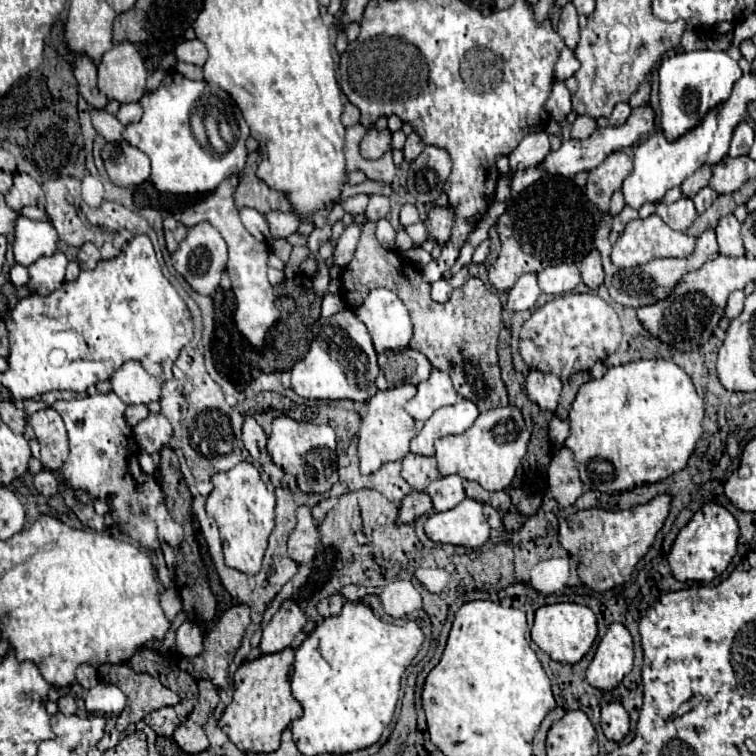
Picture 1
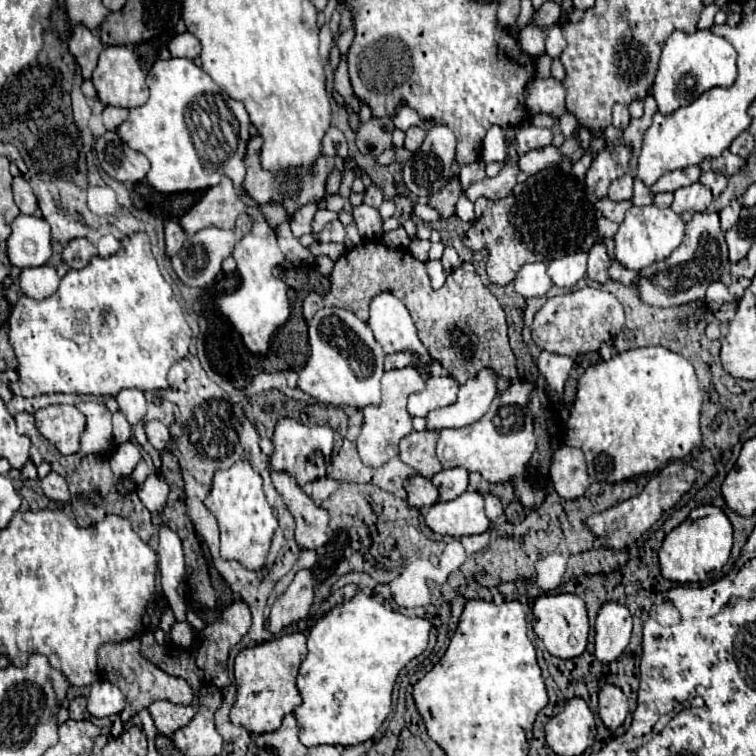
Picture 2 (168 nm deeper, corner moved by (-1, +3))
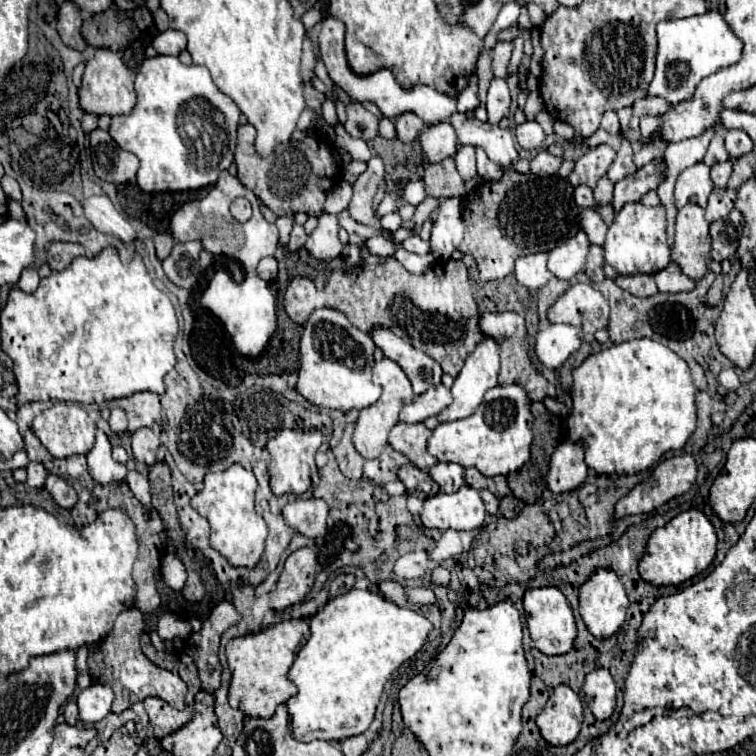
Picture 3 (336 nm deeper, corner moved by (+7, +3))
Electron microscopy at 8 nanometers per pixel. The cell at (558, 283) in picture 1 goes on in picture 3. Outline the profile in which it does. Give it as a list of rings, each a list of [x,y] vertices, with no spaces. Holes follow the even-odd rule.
[[[578,232],[574,238],[566,240],[562,246],[558,246],[550,252],[548,270],[560,280],[574,278],[584,268],[584,262],[588,256],[588,246],[590,246],[590,242],[588,242],[586,234]]]

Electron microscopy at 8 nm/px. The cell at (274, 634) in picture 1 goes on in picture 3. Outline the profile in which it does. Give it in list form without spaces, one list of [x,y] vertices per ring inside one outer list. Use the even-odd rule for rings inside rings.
[[[300,548],[284,564],[276,590],[270,592],[270,608],[274,612],[300,604],[312,590],[316,578],[316,556],[310,548]]]

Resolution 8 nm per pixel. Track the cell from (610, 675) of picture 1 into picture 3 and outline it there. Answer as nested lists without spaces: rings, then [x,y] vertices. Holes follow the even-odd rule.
[[[596,570],[590,580],[580,586],[578,610],[588,632],[598,640],[606,640],[618,632],[628,606],[624,586],[612,570]]]

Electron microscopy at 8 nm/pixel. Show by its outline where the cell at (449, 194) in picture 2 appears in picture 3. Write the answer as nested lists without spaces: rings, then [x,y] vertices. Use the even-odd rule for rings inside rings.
[[[446,158],[440,164],[426,164],[422,178],[426,182],[426,194],[432,198],[464,196],[464,182],[456,170],[454,158]]]

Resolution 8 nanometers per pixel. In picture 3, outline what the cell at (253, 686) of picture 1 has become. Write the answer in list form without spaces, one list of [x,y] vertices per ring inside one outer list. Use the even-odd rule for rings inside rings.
[[[286,620],[258,634],[230,640],[226,644],[226,658],[232,672],[228,692],[230,706],[242,710],[250,718],[270,718],[276,706],[288,702],[288,698],[296,694],[296,686],[288,680],[288,670],[308,638],[310,628],[306,620]]]

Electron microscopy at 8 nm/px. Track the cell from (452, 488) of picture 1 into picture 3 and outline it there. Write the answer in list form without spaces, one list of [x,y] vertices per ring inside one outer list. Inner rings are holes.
[[[438,462],[428,472],[434,478],[434,482],[440,486],[440,492],[444,494],[452,494],[464,484],[464,468],[460,464]]]

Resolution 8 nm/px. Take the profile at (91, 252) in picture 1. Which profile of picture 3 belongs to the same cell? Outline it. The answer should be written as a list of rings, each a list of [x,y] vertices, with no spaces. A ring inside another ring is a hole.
[[[52,242],[48,248],[48,266],[52,270],[66,270],[76,256],[82,256],[86,250],[80,244],[70,242]]]

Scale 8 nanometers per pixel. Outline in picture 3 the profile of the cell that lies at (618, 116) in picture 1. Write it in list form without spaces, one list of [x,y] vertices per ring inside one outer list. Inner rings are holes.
[[[608,110],[604,116],[602,116],[602,128],[610,134],[618,134],[620,132],[620,124],[618,124],[618,116],[614,110]]]

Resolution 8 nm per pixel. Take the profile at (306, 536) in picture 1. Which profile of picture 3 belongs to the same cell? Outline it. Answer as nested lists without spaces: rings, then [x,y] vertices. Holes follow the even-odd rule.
[[[292,500],[282,510],[284,520],[290,528],[306,538],[318,538],[326,535],[326,518],[328,518],[328,504],[324,500]]]

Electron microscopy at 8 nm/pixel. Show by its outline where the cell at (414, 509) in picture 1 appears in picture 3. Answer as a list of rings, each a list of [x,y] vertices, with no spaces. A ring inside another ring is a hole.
[[[406,464],[398,470],[398,478],[402,480],[402,484],[406,486],[406,492],[410,496],[436,496],[438,494],[438,484],[426,474],[422,472],[420,468],[412,466],[412,464]]]

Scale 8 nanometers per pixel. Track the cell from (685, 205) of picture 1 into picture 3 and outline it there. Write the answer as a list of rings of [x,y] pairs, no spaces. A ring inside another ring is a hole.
[[[702,162],[686,168],[678,180],[676,180],[676,188],[674,188],[674,206],[682,208],[686,204],[698,204],[702,208],[706,208],[708,196],[712,194],[714,184],[710,180],[710,168]]]

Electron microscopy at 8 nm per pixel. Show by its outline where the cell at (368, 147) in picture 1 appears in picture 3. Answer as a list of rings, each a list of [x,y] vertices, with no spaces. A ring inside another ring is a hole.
[[[352,102],[350,106],[346,106],[346,112],[348,112],[348,120],[344,128],[352,138],[362,138],[368,142],[378,136],[378,118],[370,114],[362,104]]]

